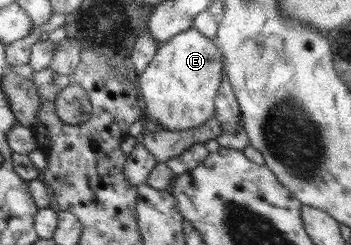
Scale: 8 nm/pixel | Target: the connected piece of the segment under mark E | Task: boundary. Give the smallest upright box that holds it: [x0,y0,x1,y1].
[138,27,224,131]

